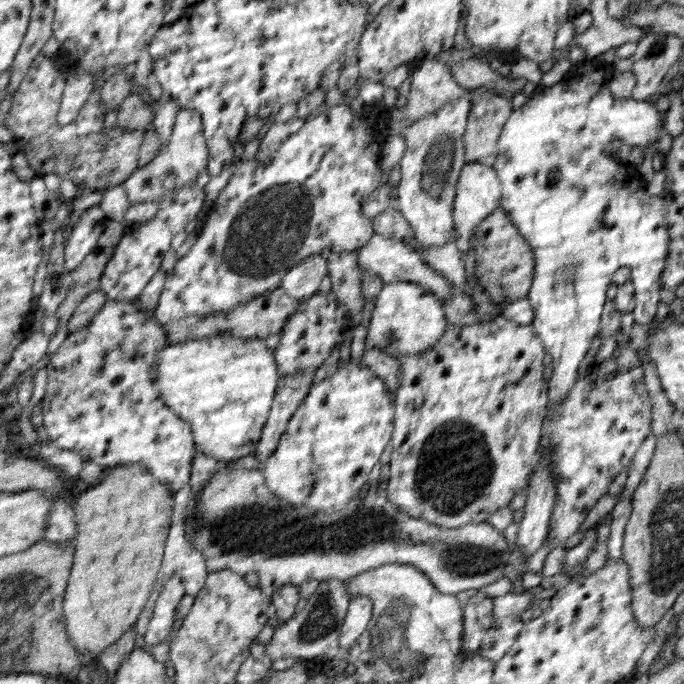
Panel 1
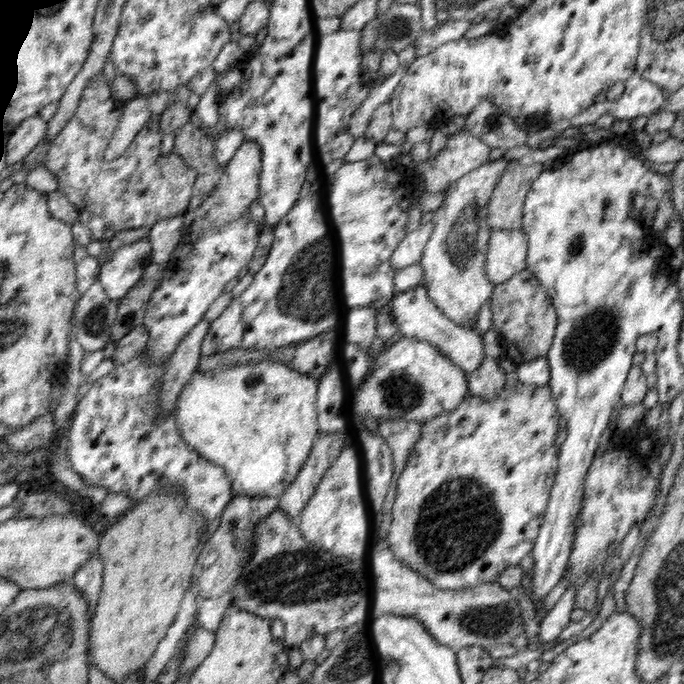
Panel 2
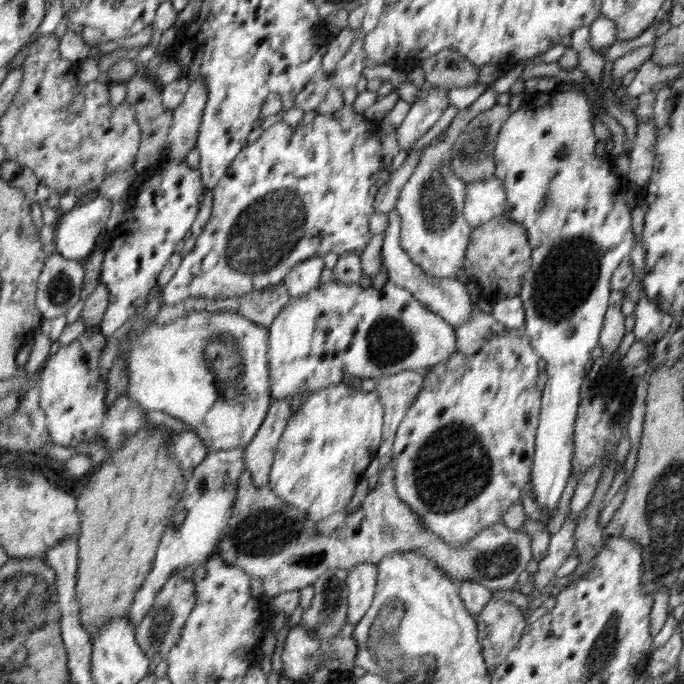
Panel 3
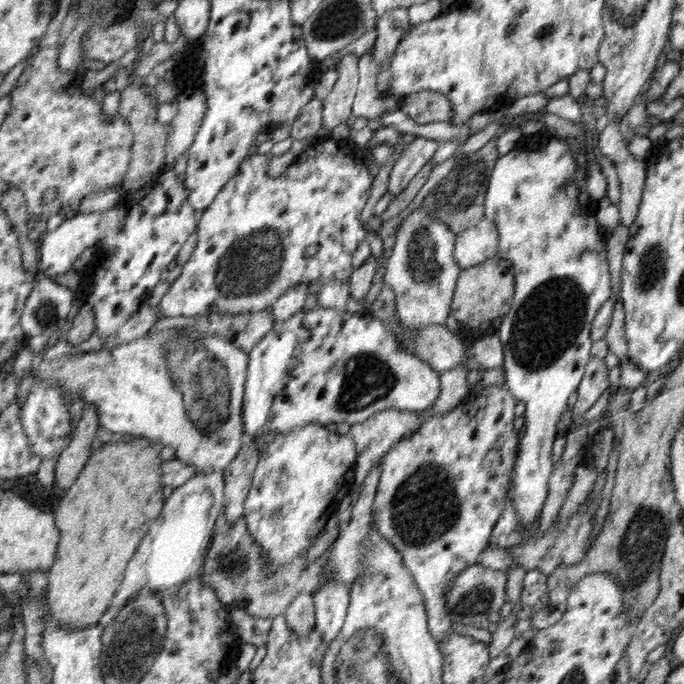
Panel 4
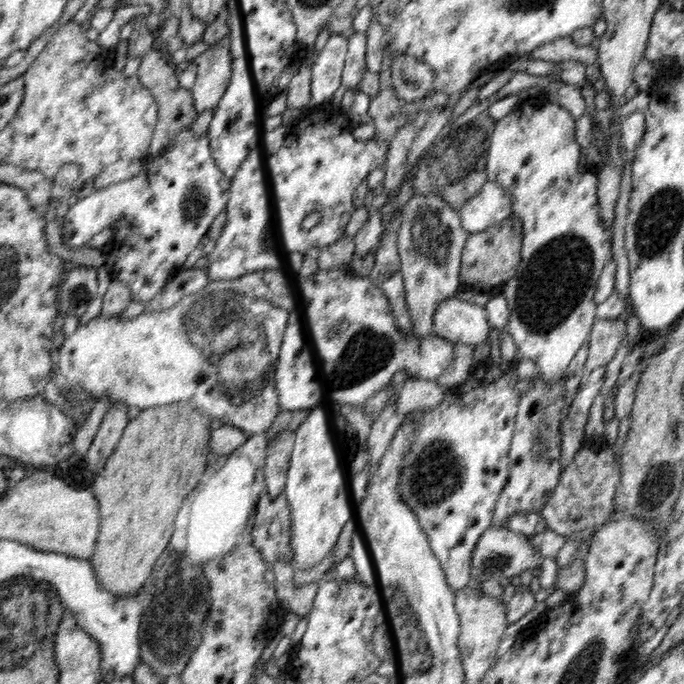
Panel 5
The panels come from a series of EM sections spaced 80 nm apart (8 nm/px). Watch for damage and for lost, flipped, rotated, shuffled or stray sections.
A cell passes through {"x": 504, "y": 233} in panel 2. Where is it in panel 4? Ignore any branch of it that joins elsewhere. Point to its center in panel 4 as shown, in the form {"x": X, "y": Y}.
{"x": 479, "y": 244}

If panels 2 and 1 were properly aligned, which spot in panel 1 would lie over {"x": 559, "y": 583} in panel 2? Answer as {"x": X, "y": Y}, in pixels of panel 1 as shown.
{"x": 554, "y": 521}

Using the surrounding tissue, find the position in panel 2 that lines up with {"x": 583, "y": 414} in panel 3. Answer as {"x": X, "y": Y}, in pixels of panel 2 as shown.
{"x": 599, "y": 477}

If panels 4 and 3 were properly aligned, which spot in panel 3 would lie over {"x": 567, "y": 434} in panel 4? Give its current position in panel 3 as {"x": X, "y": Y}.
{"x": 589, "y": 390}

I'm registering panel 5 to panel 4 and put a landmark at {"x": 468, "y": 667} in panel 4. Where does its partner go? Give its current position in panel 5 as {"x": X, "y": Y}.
{"x": 489, "y": 630}

